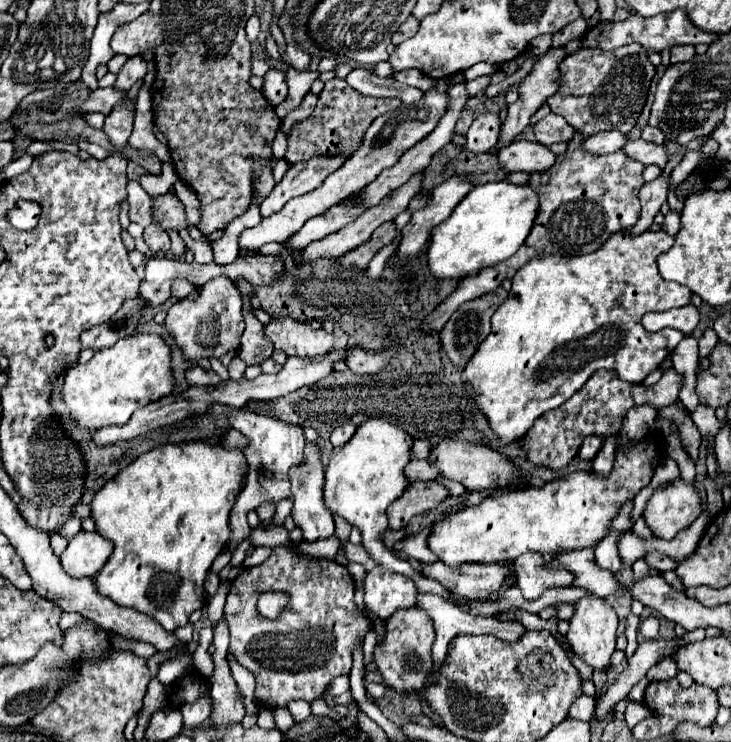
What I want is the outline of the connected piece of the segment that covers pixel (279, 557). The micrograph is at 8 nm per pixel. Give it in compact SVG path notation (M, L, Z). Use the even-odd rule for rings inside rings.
M289 542L287 546L275 546L271 556L253 568L245 568L231 584L227 604L225 604L225 620L229 620L231 644L229 650L235 654L239 664L249 668L255 676L257 688L255 698L259 702L269 704L271 708L285 706L289 700L305 700L313 702L319 698L335 676L349 674L353 666L353 648L357 642L365 638L371 630L371 622L363 612L355 606L355 582L349 570L335 560L325 558L309 558L299 552L301 542ZM261 592L283 592L289 596L287 606L275 620L267 620L257 612L257 598Z

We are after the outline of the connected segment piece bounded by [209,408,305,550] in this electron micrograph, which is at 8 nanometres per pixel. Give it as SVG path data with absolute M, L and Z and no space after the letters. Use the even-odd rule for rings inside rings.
M209 408L211 414L219 416L219 414L227 414L231 426L235 430L239 430L245 438L247 438L247 446L245 446L245 458L249 464L249 474L247 474L247 482L245 488L241 490L235 508L231 510L231 550L235 550L239 542L245 540L245 536L249 534L249 524L247 524L247 512L253 508L259 508L265 502L273 502L277 504L279 500L289 498L289 470L293 466L303 466L305 464L305 436L303 436L303 428L299 424L289 424L283 420L275 420L269 416L259 416L253 412L241 412L235 408Z

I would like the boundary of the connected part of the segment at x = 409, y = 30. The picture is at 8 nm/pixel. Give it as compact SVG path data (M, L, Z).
M409 16L409 18L401 24L401 28L393 34L393 44L397 46L397 44L401 44L403 40L407 40L407 38L415 36L415 34L417 34L417 30L419 30L419 20L417 20L415 16Z

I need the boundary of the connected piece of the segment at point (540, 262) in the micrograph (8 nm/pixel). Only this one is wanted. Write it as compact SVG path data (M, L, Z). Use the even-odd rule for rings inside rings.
M663 230L639 236L619 232L591 254L539 256L517 270L507 300L491 318L491 334L481 342L481 348L463 372L463 380L477 392L479 408L503 442L521 440L539 416L569 400L593 372L601 368L615 370L619 380L639 384L677 348L685 338L683 332L665 328L651 334L641 326L645 312L663 312L691 304L691 290L677 282L663 282L657 270L657 256L667 252L673 242L673 236Z

